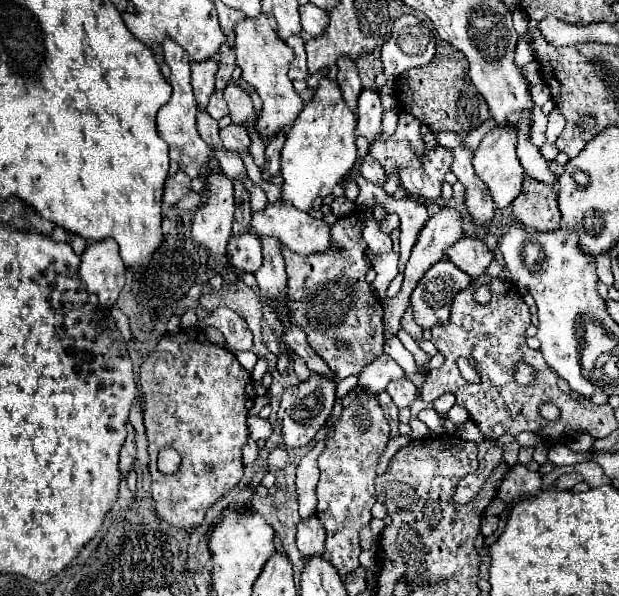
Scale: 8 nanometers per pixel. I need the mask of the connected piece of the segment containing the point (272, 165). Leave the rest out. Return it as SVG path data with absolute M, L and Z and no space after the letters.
M281 129L281 131L271 139L271 143L269 143L267 149L265 149L267 173L263 173L263 179L267 179L267 181L269 181L271 175L277 175L279 169L281 169L281 157L279 157L279 153L281 153L281 147L283 147L283 141L285 141L285 135L287 135L287 131Z

